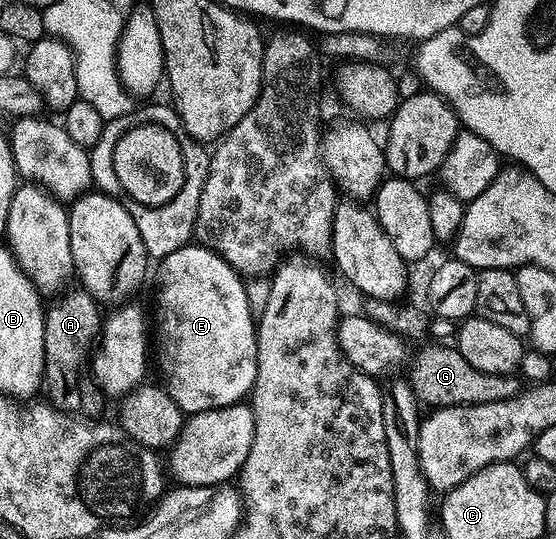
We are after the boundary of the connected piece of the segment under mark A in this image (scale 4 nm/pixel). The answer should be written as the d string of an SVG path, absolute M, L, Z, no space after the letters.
M80 287L74 289L74 293L66 292L58 296L54 300L58 301L45 309L43 393L49 396L46 397L48 404L54 409L93 419L100 414L97 412L104 407L105 401L107 402L106 394L91 376L91 354L103 328L103 313L97 310L100 308L98 302L93 300L93 296Z

